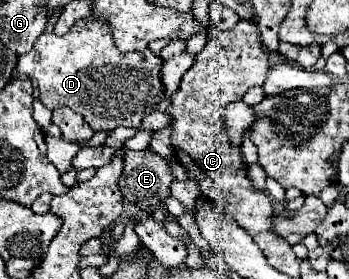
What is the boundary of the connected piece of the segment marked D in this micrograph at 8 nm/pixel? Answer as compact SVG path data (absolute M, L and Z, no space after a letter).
M88 16L74 22L64 36L42 34L34 50L18 58L18 72L34 78L40 90L40 102L46 108L68 106L84 116L92 132L110 132L116 126L140 130L142 118L156 110L164 98L162 64L164 60L150 50L120 52L112 40L108 20Z

